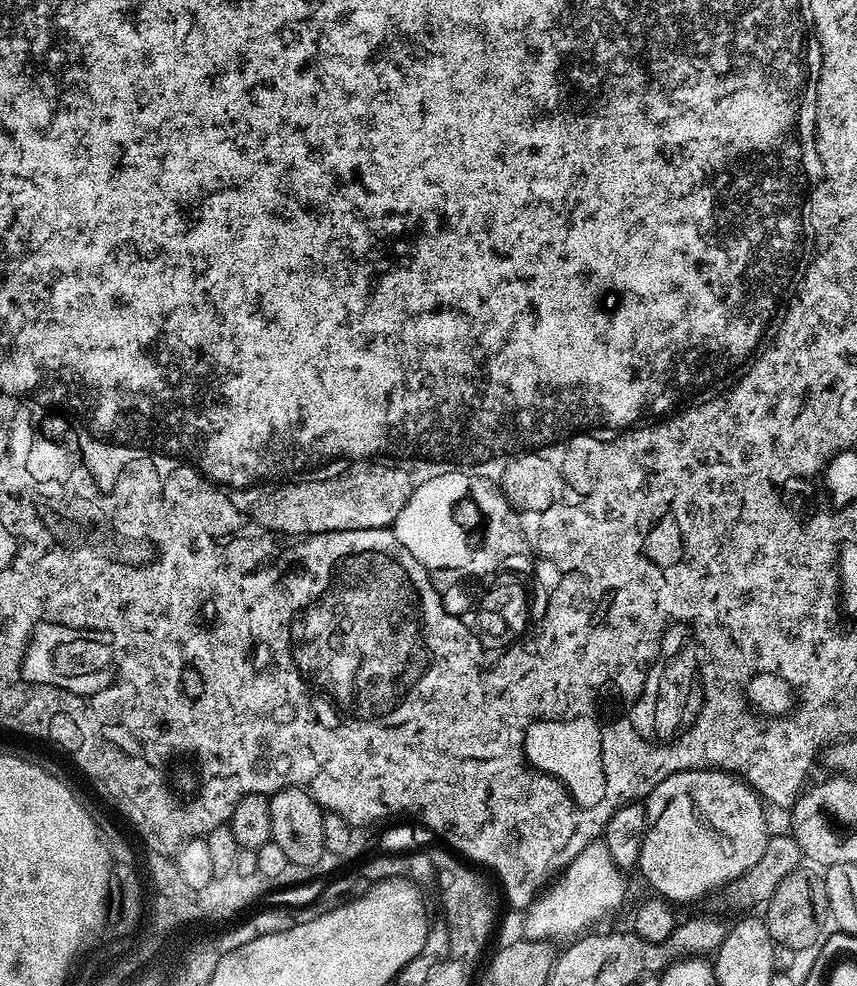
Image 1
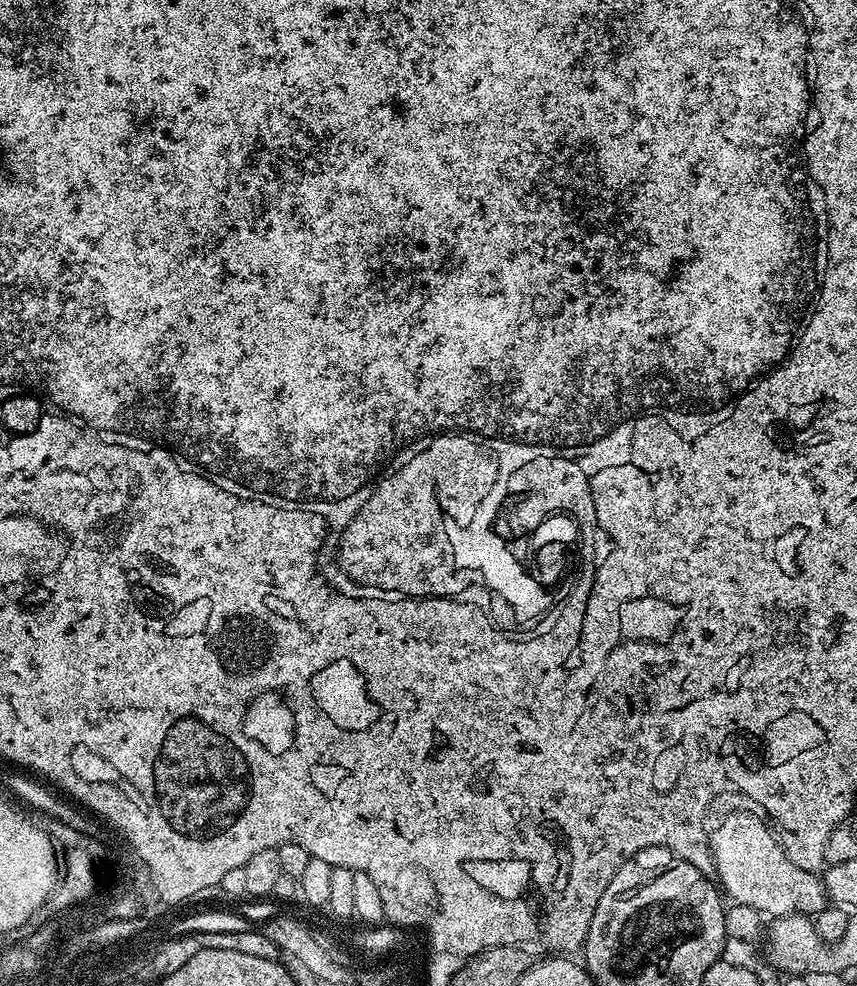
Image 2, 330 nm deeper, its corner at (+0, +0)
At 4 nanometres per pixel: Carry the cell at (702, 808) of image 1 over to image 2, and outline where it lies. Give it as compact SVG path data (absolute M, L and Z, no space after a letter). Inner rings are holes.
M736 812L733 816L726 817L716 829L711 829L712 867L723 895L732 904L750 906L768 918L793 914L811 917L829 907L830 901L826 895L823 879L816 872L807 872L799 868L786 851L785 845L781 841L781 845L776 841L777 833L769 828L752 812Z

